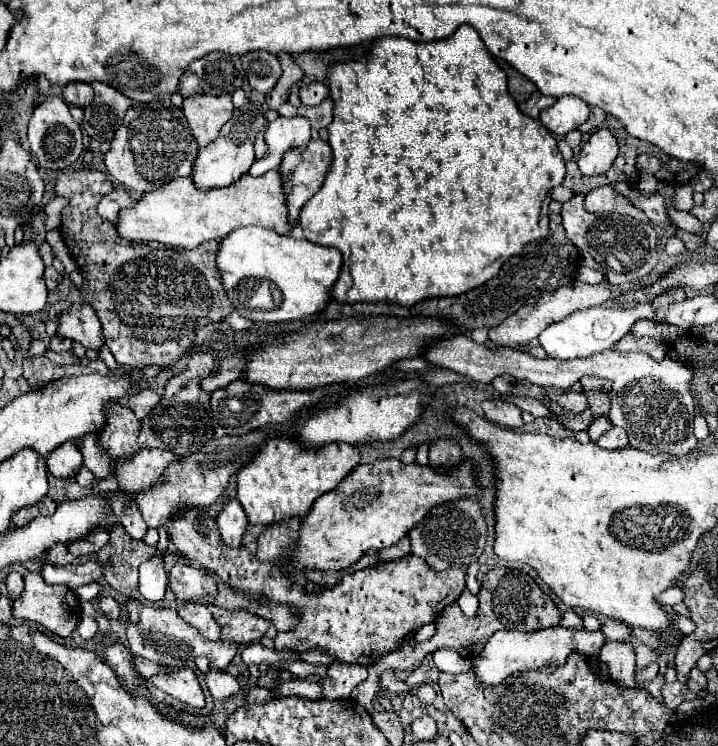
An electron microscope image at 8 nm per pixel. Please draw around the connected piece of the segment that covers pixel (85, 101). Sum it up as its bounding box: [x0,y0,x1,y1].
[62,83,94,107]

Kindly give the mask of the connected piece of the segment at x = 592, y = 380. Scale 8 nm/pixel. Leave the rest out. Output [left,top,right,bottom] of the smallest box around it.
[580,377,610,391]

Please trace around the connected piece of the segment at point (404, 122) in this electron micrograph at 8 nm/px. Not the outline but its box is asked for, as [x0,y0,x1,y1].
[298,25,564,305]

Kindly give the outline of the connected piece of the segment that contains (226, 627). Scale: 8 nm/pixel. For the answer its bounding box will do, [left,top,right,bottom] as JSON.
[208,605,270,645]

